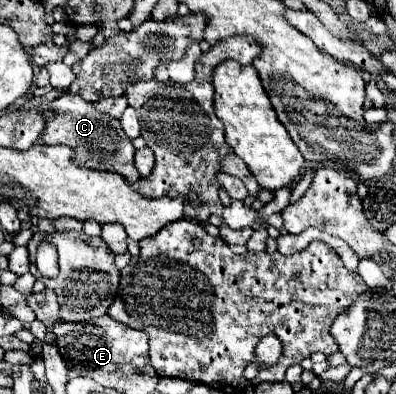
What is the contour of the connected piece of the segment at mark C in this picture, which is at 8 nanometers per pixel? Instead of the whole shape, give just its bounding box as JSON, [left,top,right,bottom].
[40,93,140,183]

